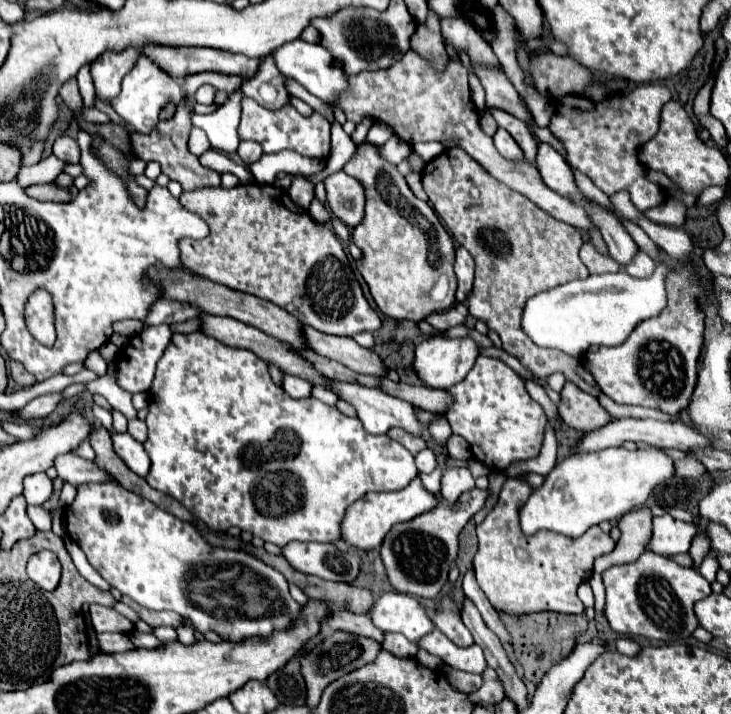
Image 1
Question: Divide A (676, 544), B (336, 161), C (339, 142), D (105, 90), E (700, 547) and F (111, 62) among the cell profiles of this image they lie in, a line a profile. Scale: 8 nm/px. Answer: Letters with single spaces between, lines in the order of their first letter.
A
B C
D F
E

